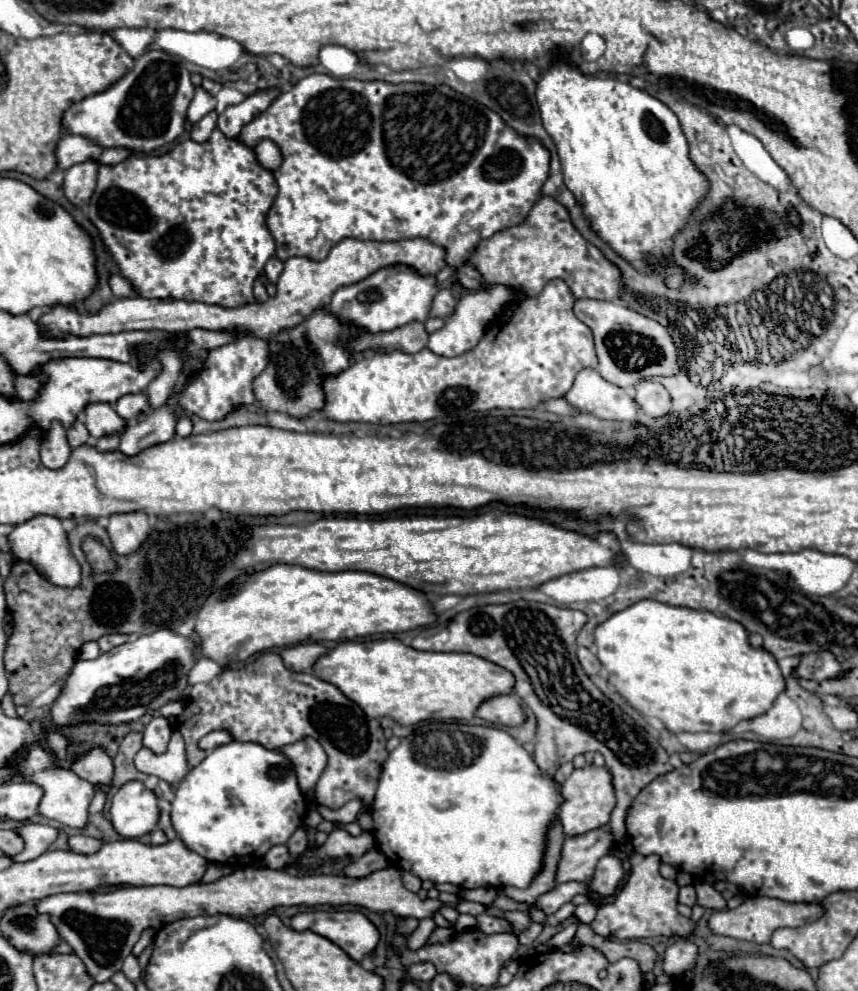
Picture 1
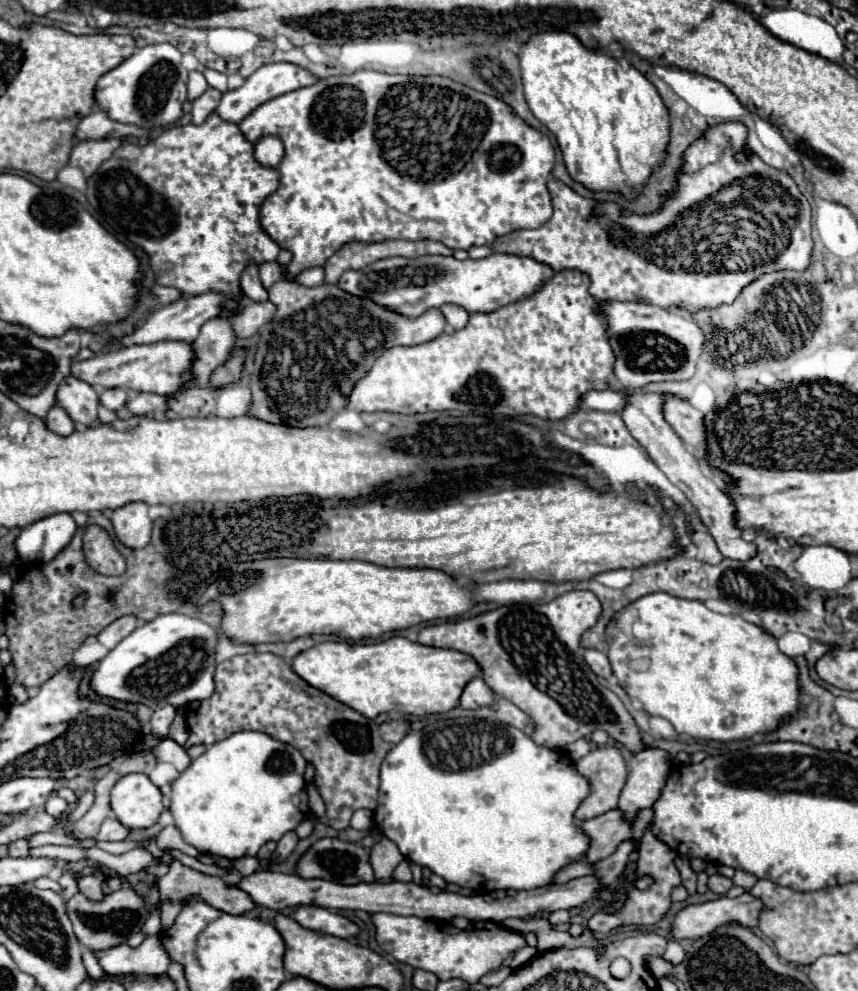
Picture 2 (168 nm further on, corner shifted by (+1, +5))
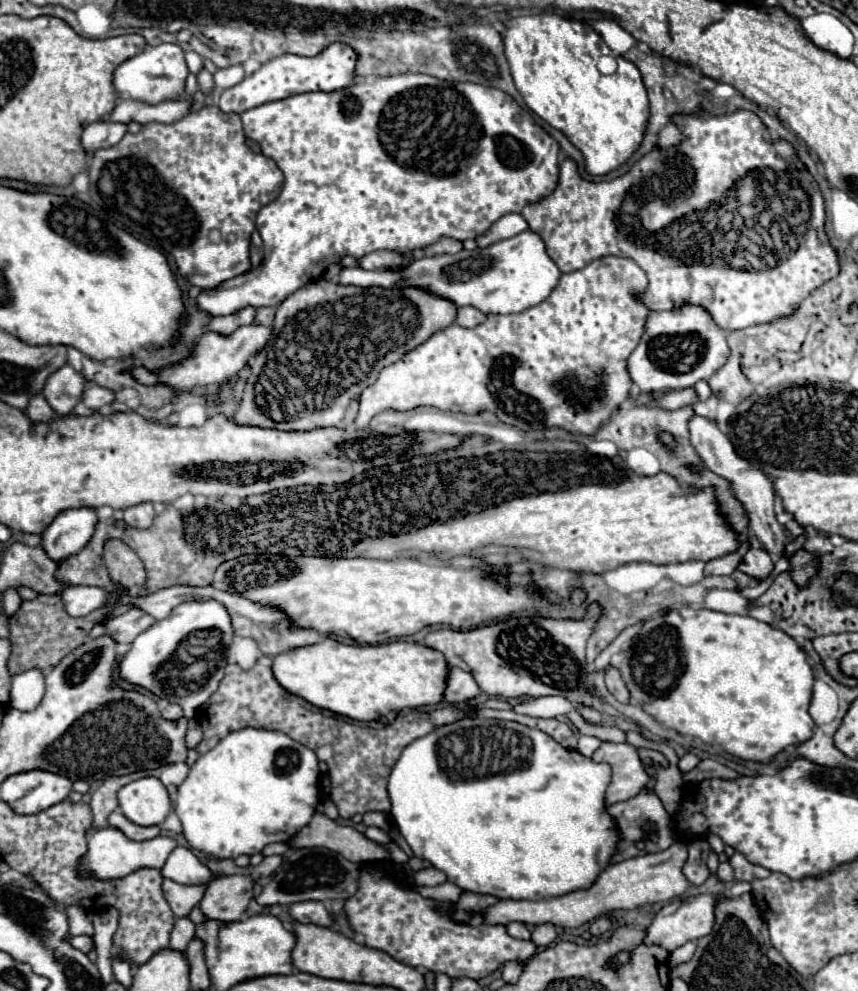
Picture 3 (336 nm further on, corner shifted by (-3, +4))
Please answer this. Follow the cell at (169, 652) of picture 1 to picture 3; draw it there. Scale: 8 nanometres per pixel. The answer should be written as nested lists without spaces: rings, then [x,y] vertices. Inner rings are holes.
[[[189,600],[173,608],[173,612],[141,632],[131,650],[119,662],[121,678],[151,690],[159,698],[179,704],[187,718],[209,700],[217,690],[225,672],[223,632],[233,632],[227,608],[217,600]]]

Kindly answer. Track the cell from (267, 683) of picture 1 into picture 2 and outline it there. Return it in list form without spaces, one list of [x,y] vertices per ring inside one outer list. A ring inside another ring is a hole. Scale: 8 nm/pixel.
[[[245,653],[235,655],[215,669],[215,691],[209,699],[203,699],[197,705],[195,721],[189,721],[189,739],[185,747],[203,743],[213,745],[215,741],[221,741],[237,731],[261,731],[269,737],[293,745],[301,751],[301,755],[313,763],[315,767],[315,785],[319,795],[325,801],[327,807],[327,823],[341,831],[349,827],[351,815],[357,809],[375,809],[377,807],[377,787],[379,787],[379,767],[385,755],[393,745],[401,741],[401,737],[407,733],[407,725],[403,719],[393,723],[377,725],[373,719],[367,719],[365,715],[357,713],[355,709],[349,709],[345,703],[333,701],[331,695],[309,687],[295,671],[293,667],[283,661],[281,657],[273,653]]]

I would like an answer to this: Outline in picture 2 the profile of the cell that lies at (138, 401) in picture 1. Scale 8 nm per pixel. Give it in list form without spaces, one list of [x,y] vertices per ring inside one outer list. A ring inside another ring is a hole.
[[[105,389],[105,391],[99,395],[101,405],[107,407],[107,409],[115,409],[115,411],[121,409],[121,407],[125,407],[127,399],[129,399],[129,395],[127,395],[125,389]]]

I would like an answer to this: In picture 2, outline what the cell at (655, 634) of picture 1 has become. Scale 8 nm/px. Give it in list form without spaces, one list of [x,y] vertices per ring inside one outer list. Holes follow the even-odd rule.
[[[651,593],[617,611],[605,633],[609,639],[607,657],[619,685],[629,697],[639,699],[649,715],[671,721],[677,733],[707,741],[749,739],[755,733],[773,731],[783,717],[791,717],[799,707],[795,661],[777,649],[777,639],[739,615],[711,611],[701,601]],[[629,611],[635,611],[635,615],[627,625],[625,615]]]

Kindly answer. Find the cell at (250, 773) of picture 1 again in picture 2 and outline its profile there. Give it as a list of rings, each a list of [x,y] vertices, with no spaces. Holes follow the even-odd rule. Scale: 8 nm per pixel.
[[[239,731],[223,741],[213,743],[173,781],[169,811],[183,839],[199,853],[227,859],[257,855],[265,843],[279,841],[287,831],[293,831],[303,819],[307,819],[309,801],[303,773],[305,759],[295,747],[275,741],[259,731]]]

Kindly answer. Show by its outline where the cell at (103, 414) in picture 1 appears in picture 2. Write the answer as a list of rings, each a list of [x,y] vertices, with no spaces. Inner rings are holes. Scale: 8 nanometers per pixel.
[[[65,377],[59,385],[57,401],[75,423],[81,423],[85,427],[101,425],[97,415],[97,409],[101,405],[99,395],[89,383],[77,381],[75,377]]]

